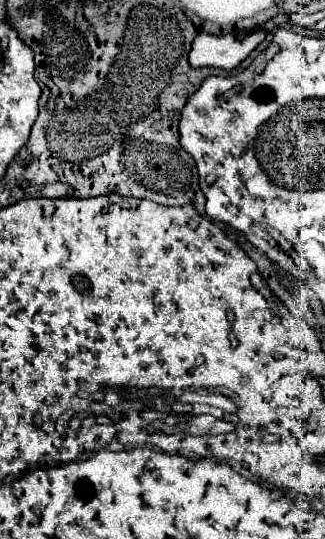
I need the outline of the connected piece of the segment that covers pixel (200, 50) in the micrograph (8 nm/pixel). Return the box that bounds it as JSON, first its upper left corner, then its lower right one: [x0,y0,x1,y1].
[190,28,267,69]

